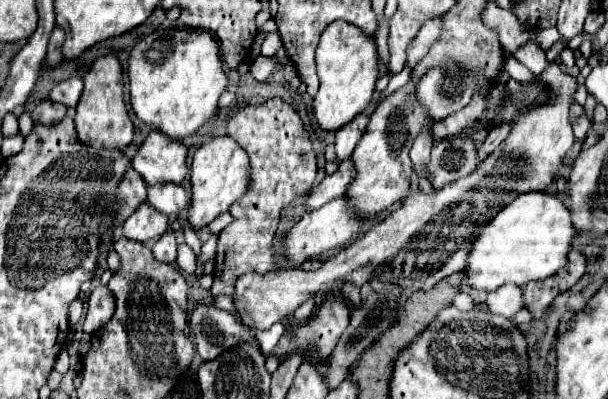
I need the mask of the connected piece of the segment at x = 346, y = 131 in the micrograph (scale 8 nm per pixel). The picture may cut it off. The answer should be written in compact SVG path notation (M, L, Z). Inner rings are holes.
M356 115L350 123L346 123L340 131L336 131L336 155L338 159L350 159L356 143L360 141L360 137L364 135L368 125L368 115Z

